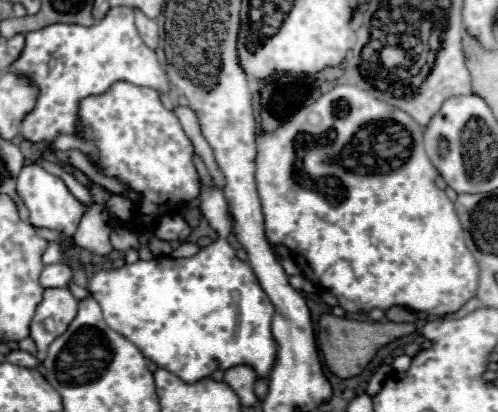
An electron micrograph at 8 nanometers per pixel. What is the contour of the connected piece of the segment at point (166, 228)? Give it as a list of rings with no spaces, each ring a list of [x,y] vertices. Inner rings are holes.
[[[163,216],[159,218],[159,224],[155,226],[155,236],[169,242],[177,242],[177,240],[185,242],[189,234],[191,234],[191,228],[181,216]]]

